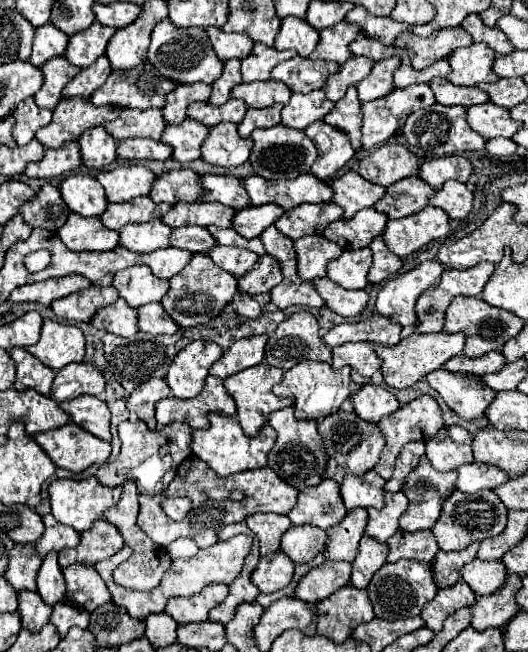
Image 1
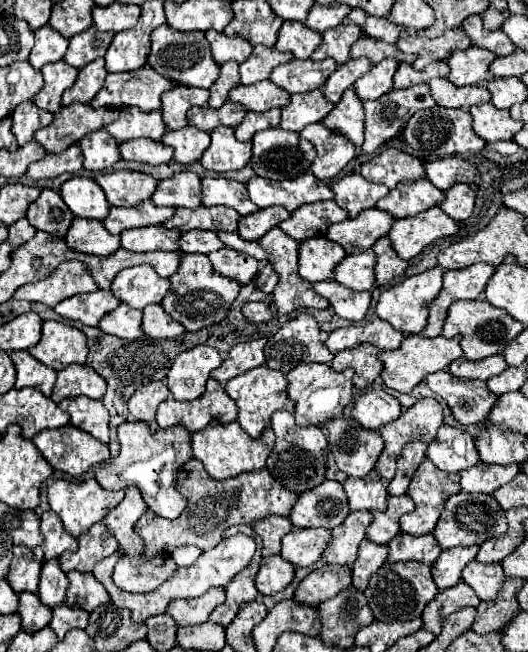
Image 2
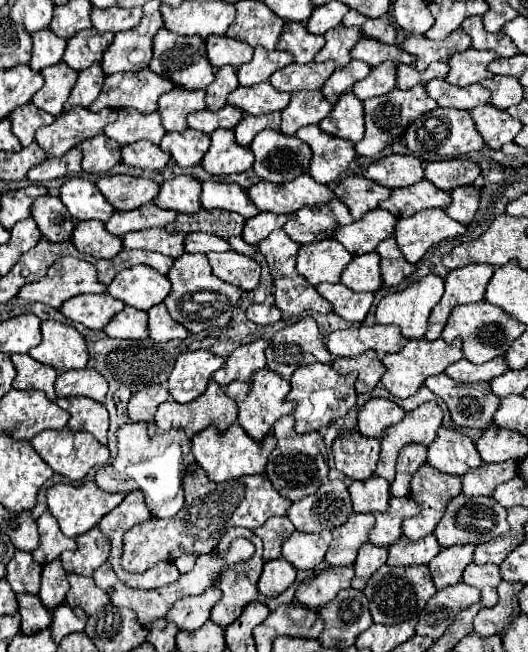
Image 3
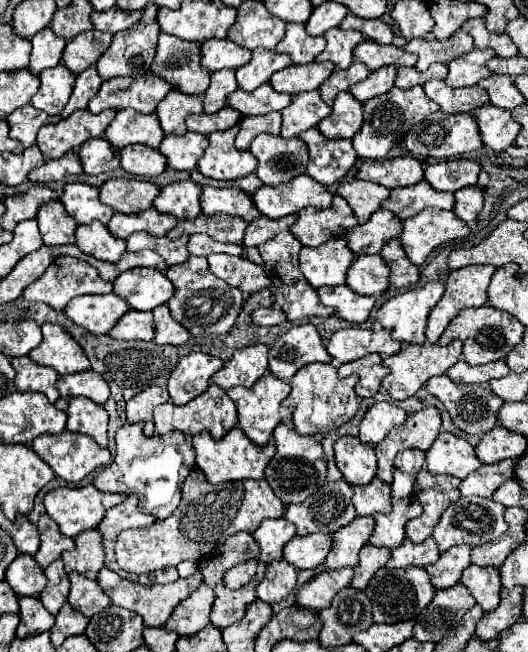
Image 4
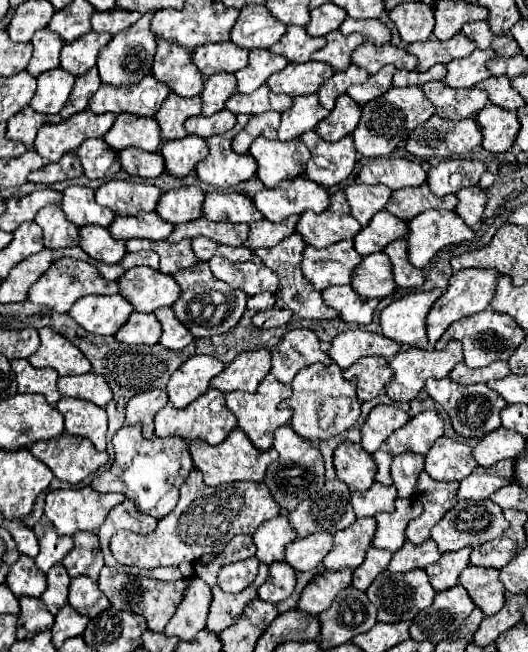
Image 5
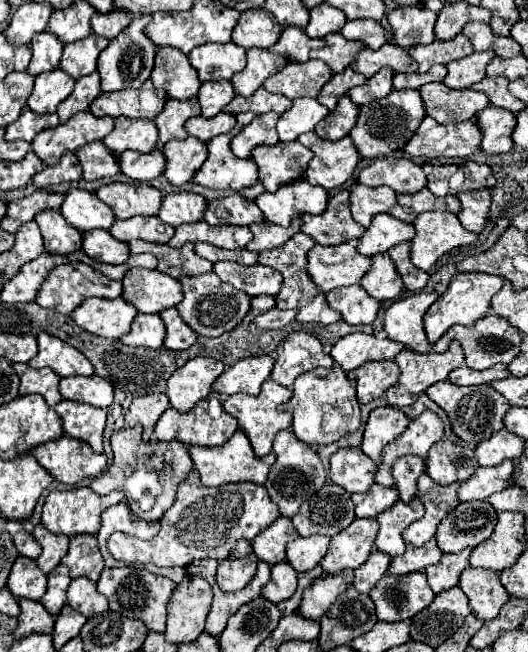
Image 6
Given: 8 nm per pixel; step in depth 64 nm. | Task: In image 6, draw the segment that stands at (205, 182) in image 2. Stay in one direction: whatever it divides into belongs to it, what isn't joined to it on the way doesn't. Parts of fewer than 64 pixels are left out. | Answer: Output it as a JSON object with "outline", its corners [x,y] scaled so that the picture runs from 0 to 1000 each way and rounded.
{"outline":[[[439,298],[439,301],[409,304],[409,307],[394,310],[394,319],[386,325],[386,337],[394,344],[473,347],[481,340],[496,340],[500,331],[477,307],[466,307],[455,298]]]}

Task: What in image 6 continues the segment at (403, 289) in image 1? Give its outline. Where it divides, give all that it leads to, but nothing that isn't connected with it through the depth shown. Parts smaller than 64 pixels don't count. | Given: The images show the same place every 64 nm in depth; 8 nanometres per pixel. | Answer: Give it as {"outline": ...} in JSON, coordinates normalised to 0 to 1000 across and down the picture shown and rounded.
{"outline":[[[826,448],[814,451],[784,451],[746,463],[727,482],[727,509],[739,521],[761,525],[765,531],[788,540],[814,540],[818,531],[803,509],[803,482],[814,466],[830,457]]]}

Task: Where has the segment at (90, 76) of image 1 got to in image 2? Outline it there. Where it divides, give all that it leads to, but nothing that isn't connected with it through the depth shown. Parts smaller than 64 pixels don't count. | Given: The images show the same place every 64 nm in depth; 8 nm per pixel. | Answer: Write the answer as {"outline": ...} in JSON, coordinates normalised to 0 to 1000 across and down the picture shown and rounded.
{"outline":[[[197,89],[178,92],[174,98],[167,98],[163,104],[152,107],[144,126],[136,129],[136,135],[129,135],[117,147],[117,160],[129,163],[136,156],[155,156],[155,160],[170,160],[174,150],[182,147],[182,141],[197,132],[197,120],[205,113],[201,101],[197,101]]]}

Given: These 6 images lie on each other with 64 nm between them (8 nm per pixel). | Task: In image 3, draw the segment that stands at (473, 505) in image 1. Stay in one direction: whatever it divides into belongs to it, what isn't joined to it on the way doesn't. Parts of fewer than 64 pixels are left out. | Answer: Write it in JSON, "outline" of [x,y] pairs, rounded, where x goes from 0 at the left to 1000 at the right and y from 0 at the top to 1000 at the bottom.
{"outline":[[[864,761],[852,767],[845,776],[845,785],[837,798],[826,807],[826,828],[837,840],[860,837],[860,834],[913,834],[932,825],[943,825],[962,816],[962,801],[958,801],[958,782],[928,761]]]}

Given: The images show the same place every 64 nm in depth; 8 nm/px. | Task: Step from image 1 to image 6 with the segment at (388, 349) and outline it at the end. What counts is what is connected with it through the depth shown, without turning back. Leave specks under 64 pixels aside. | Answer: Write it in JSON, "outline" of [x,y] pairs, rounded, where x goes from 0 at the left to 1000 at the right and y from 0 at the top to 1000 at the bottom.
{"outline":[[[852,525],[848,537],[837,540],[837,543],[826,543],[826,540],[811,540],[811,543],[795,543],[795,540],[780,540],[780,537],[761,537],[758,543],[750,543],[746,555],[754,558],[758,564],[758,577],[754,577],[754,586],[731,598],[731,610],[742,623],[754,623],[754,626],[765,626],[765,623],[777,623],[814,589],[822,586],[833,586],[833,583],[845,583],[848,574],[875,561],[879,558],[879,540],[875,540],[875,531],[871,525]]]}

